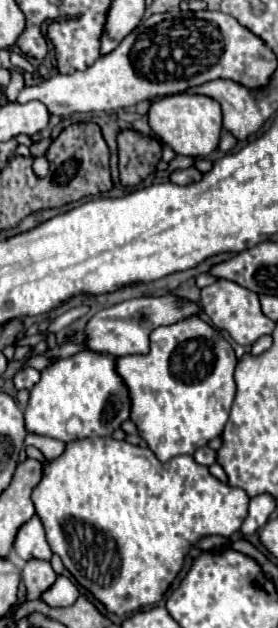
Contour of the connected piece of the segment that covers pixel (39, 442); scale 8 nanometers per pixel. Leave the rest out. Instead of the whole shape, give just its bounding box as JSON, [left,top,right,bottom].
[25,433,65,459]

